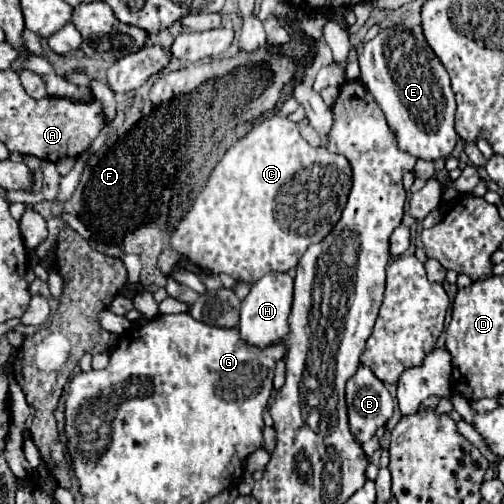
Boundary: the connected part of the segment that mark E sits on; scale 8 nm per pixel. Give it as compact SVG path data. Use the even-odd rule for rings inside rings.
M396 26L392 32L382 30L374 40L364 44L360 52L360 72L364 86L384 110L402 150L422 160L450 156L458 140L454 130L456 100L450 88L450 76L428 46L420 28L418 38L404 26Z

